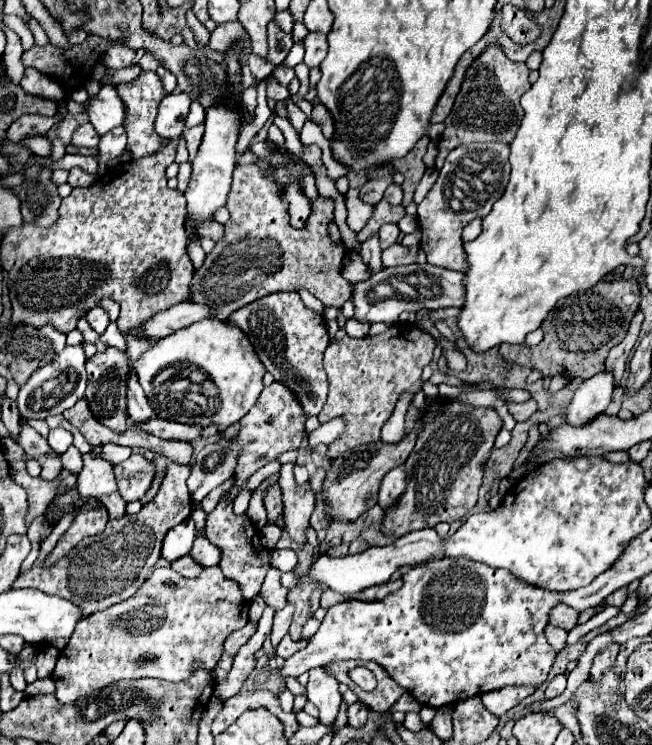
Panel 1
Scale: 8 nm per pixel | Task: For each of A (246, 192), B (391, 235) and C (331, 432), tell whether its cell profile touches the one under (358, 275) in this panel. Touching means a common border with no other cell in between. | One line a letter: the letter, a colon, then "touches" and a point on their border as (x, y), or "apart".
A: touches (341, 270)
B: apart
C: apart

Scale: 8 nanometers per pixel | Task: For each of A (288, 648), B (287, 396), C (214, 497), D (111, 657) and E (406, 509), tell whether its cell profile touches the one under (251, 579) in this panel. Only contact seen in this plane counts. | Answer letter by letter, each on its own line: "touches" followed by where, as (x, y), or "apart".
A: apart
B: touches (235, 511)
C: touches (218, 502)
D: touches (236, 581)
E: apart

